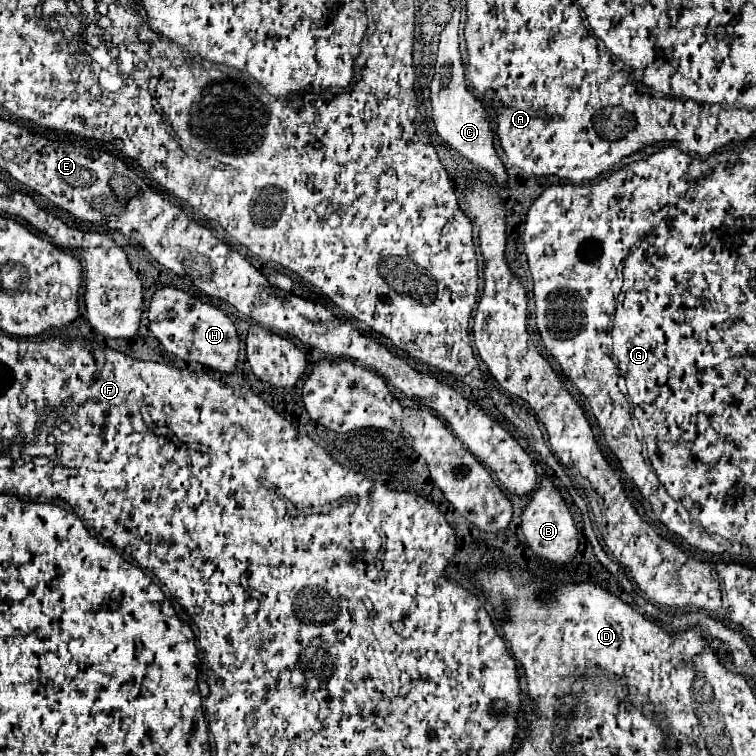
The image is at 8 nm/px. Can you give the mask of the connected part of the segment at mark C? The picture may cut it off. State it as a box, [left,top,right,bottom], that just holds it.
[429,8,509,188]

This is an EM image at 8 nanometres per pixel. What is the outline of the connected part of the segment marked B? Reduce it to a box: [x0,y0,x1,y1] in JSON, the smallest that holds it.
[521,480,581,566]

